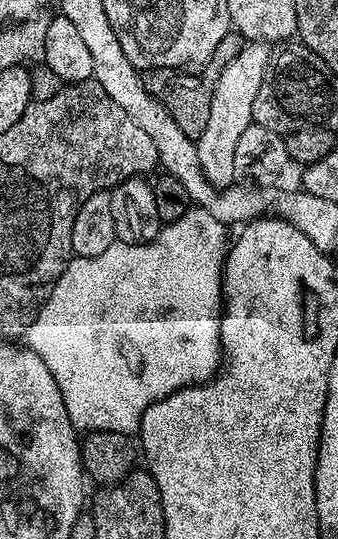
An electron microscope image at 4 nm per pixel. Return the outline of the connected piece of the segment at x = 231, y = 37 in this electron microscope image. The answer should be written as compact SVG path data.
M234 30L227 32L225 38L217 42L217 50L213 50L213 54L202 69L203 80L207 84L198 84L195 80L182 80L179 77L182 75L170 68L149 68L142 73L145 90L153 98L160 100L165 110L169 110L169 114L173 114L173 122L177 122L177 126L181 126L181 130L185 130L187 136L197 138L209 123L209 106L217 78L221 70L225 70L225 66L229 66L229 62L233 62L237 54L241 54L244 43L243 35Z

